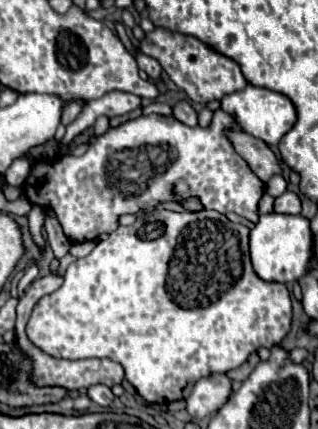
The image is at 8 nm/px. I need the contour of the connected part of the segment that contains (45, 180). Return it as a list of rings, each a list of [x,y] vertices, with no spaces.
[[[217,110],[207,128],[201,126],[185,126],[175,116],[139,116],[129,120],[103,136],[97,136],[83,156],[61,156],[55,162],[37,162],[25,182],[27,198],[41,206],[53,208],[63,232],[71,242],[95,240],[105,232],[113,232],[119,224],[119,216],[135,214],[139,210],[155,208],[161,202],[169,202],[175,198],[187,198],[187,194],[195,194],[207,210],[217,210],[221,214],[235,212],[249,222],[257,224],[259,220],[259,200],[263,196],[263,182],[255,176],[249,164],[235,152],[227,128],[239,128],[237,120],[225,110]]]

